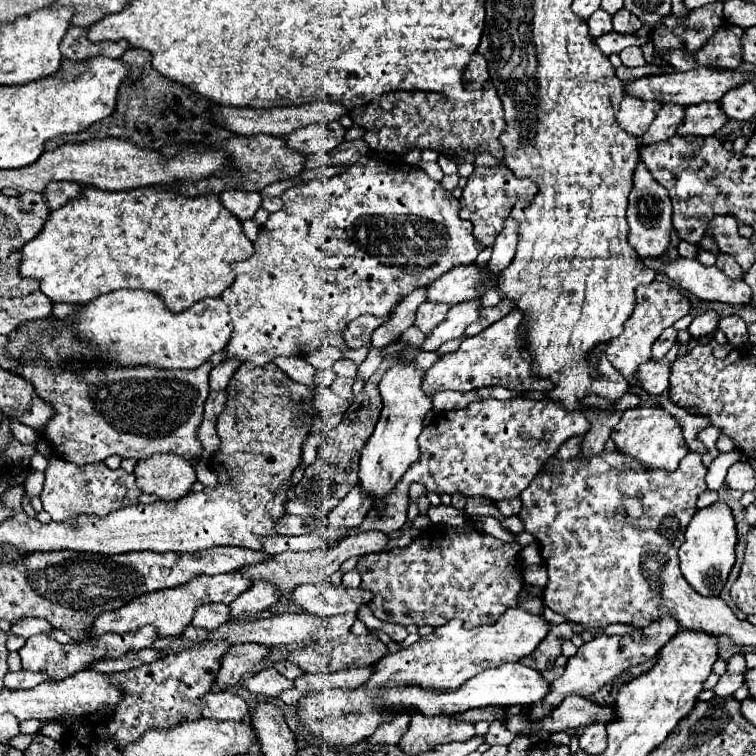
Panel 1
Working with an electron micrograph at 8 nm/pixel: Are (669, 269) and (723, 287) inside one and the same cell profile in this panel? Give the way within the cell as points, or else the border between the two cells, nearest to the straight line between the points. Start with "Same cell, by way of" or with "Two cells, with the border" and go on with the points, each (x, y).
Same cell, by way of (704, 291)

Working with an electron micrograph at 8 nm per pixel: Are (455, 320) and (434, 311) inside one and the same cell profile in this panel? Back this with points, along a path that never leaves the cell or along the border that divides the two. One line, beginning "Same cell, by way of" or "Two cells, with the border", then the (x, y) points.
Two cells, with the border (426, 335), (430, 334), (431, 330), (434, 330), (435, 326), (438, 326), (439, 322), (445, 319), (451, 306)

